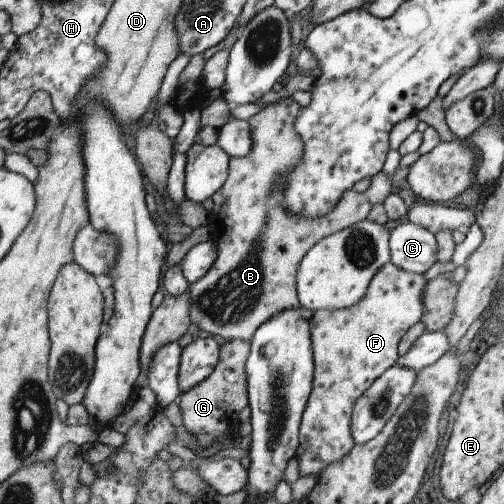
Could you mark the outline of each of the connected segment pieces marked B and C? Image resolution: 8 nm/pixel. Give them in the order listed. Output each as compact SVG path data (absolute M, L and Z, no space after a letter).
M284 97L269 103L247 120L250 128L251 148L242 157L229 157L227 176L223 184L212 194L213 206L206 216L211 240L217 247L217 256L212 267L188 288L188 315L190 323L198 326L202 335L209 334L216 339L241 339L249 341L261 324L286 309L297 309L300 302L296 293L296 272L303 255L319 240L343 230L365 219L373 204L381 204L392 192L390 181L381 172L370 178L370 186L363 193L351 189L343 191L334 207L323 216L312 218L303 215L290 215L282 205L283 182L300 163L303 156L303 143L294 127L300 107L291 97Z
M402 219L388 234L388 253L397 268L424 273L436 262L434 234Z

